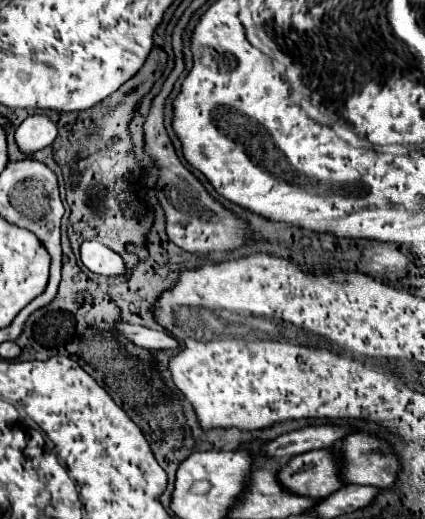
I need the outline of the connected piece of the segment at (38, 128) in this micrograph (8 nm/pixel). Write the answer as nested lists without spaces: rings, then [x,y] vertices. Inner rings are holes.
[[[30,115],[16,129],[16,141],[24,155],[32,155],[34,151],[52,145],[58,129],[46,115]]]

